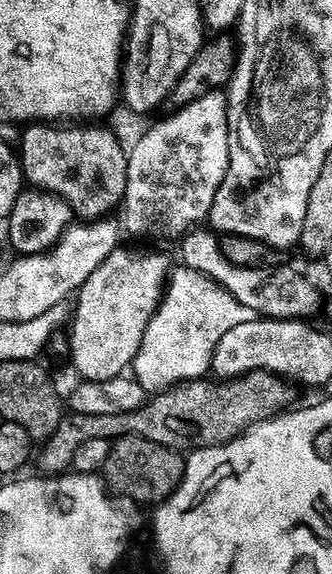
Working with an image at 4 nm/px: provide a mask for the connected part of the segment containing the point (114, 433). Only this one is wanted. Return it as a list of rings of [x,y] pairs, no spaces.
[[[253,370],[250,374],[242,374],[240,378],[206,380],[199,377],[192,381],[178,382],[168,390],[154,393],[138,410],[123,412],[121,415],[65,412],[62,413],[55,432],[51,432],[51,436],[40,443],[41,451],[36,451],[35,462],[37,460],[37,466],[41,469],[38,471],[42,475],[63,474],[72,467],[75,448],[79,448],[83,440],[112,440],[128,434],[137,434],[155,444],[174,448],[218,446],[229,442],[255,423],[284,411],[292,403],[289,402],[293,398],[289,386],[290,383],[286,379],[271,374],[268,370]]]

